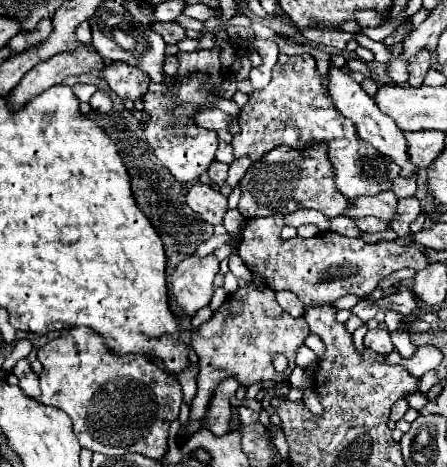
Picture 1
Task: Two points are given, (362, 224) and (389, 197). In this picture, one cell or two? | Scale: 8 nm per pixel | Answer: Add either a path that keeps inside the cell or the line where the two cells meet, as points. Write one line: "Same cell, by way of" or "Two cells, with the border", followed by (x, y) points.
Two cells, with the border (354, 219), (367, 216), (374, 216), (375, 218), (378, 218), (380, 221), (390, 223)

